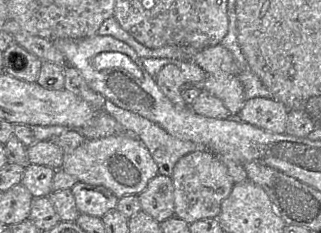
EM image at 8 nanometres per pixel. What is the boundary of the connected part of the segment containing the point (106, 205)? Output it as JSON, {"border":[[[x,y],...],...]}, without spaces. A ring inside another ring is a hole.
{"border":[[[76,182],[72,187],[77,209],[82,214],[103,217],[108,211],[116,209],[118,197],[104,186]]]}

